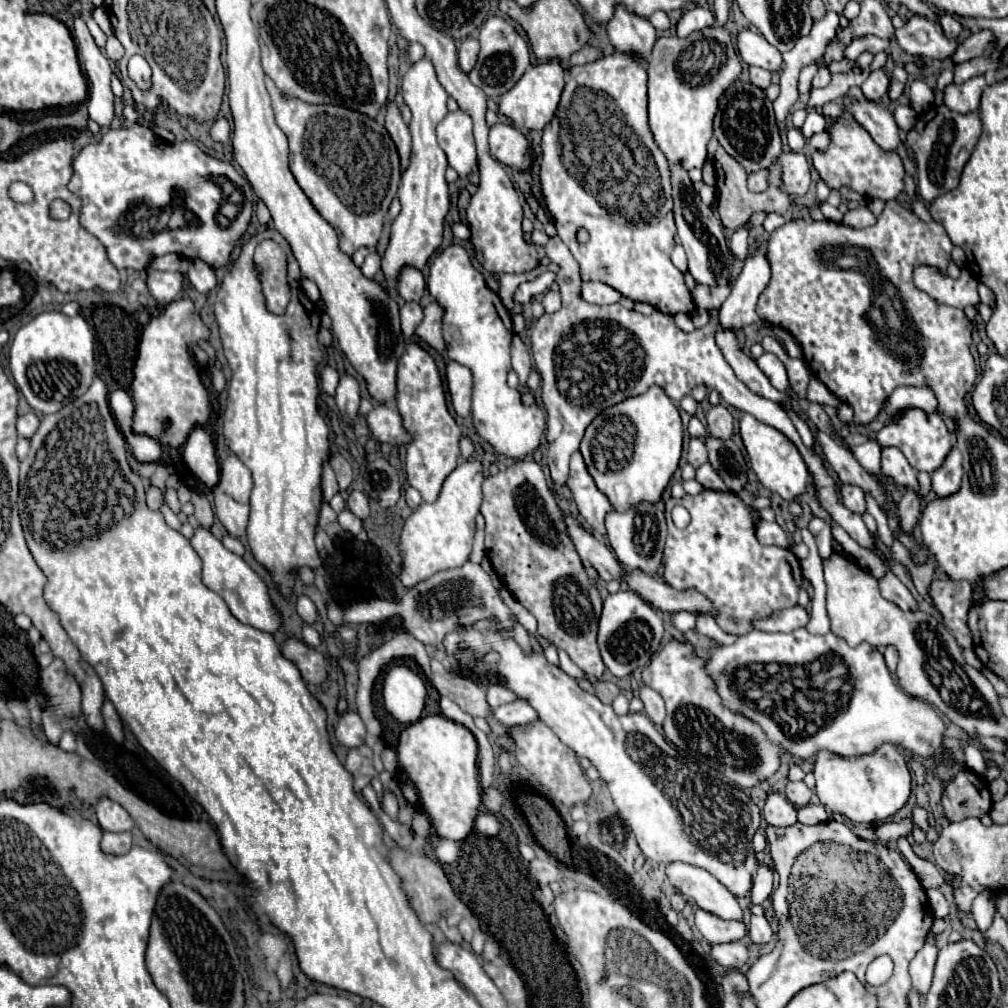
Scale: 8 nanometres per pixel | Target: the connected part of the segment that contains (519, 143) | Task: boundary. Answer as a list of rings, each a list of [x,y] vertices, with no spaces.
[[[505,123],[493,125],[489,129],[489,147],[499,163],[517,171],[531,171],[535,155],[531,151],[531,141],[519,129]]]

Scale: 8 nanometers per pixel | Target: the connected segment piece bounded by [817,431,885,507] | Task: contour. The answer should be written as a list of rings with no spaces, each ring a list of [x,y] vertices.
[[[817,431],[817,443],[827,459],[827,463],[831,465],[831,469],[839,475],[839,479],[843,483],[853,483],[859,485],[863,491],[871,493],[879,505],[885,505],[885,491],[879,487],[879,483],[875,479],[869,477],[869,473],[855,461],[855,457],[841,445],[837,445],[827,433]]]

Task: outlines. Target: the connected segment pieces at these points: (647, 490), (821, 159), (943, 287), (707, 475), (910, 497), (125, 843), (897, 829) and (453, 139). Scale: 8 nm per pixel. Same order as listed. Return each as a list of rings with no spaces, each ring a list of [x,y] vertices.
[[[653,385],[637,397],[607,407],[585,431],[581,453],[597,487],[609,497],[615,511],[627,511],[641,499],[657,503],[675,473],[681,457],[683,425],[679,409],[667,393]]]
[[[841,115],[829,125],[831,141],[827,149],[813,151],[813,167],[817,169],[819,177],[825,181],[825,185],[833,191],[839,191],[843,187],[853,189],[867,199],[881,199],[891,201],[897,199],[903,193],[903,161],[897,153],[883,151],[871,135],[851,117]]]
[[[917,267],[915,269],[915,283],[921,287],[925,293],[933,295],[939,303],[965,309],[969,305],[979,305],[979,295],[977,295],[977,279],[969,273],[963,271],[959,279],[951,279],[947,275],[941,275],[933,267]]]
[[[709,463],[701,465],[697,469],[697,481],[705,487],[705,489],[715,489],[715,491],[727,491],[725,483],[721,481],[721,477],[713,471],[713,467],[709,467]]]
[[[905,491],[899,501],[899,517],[901,517],[901,531],[911,535],[921,515],[921,501],[913,491]]]
[[[103,833],[101,839],[101,851],[109,853],[109,855],[125,855],[131,849],[131,833]]]
[[[903,819],[901,823],[881,823],[875,827],[875,837],[879,841],[889,841],[889,839],[899,839],[899,837],[907,837],[913,829],[913,821],[911,819]]]
[[[457,109],[455,113],[449,113],[437,125],[439,147],[445,151],[449,165],[457,171],[461,179],[465,179],[477,165],[475,139],[471,129],[473,129],[473,123],[469,115],[465,115],[461,109]]]

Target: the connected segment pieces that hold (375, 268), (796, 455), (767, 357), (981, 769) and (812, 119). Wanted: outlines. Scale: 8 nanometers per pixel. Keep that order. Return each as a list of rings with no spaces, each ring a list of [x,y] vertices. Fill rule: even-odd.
[[[375,249],[369,253],[369,257],[361,265],[361,269],[365,271],[365,277],[375,277],[381,271],[381,257],[379,257],[379,253]]]
[[[745,413],[741,417],[739,425],[741,425],[741,437],[743,437],[743,443],[745,443],[747,455],[751,459],[751,467],[757,473],[761,485],[771,489],[773,493],[781,495],[787,501],[797,499],[801,493],[805,493],[807,481],[809,481],[809,469],[807,469],[801,453],[797,451],[797,447],[781,431],[777,431],[771,425],[757,421],[749,413]]]
[[[763,353],[763,357],[757,359],[757,365],[767,375],[767,379],[773,383],[775,389],[779,389],[779,391],[787,391],[789,389],[789,379],[787,379],[785,365],[779,361],[777,355]]]
[[[967,745],[967,749],[965,749],[965,763],[967,763],[969,771],[973,771],[979,777],[985,777],[985,759],[983,759],[981,751],[975,745]]]
[[[807,111],[807,119],[805,119],[803,127],[801,127],[803,135],[809,139],[811,135],[821,133],[821,131],[825,131],[825,129],[827,129],[827,121],[825,121],[825,117],[819,115],[819,113],[815,113],[815,111]]]

